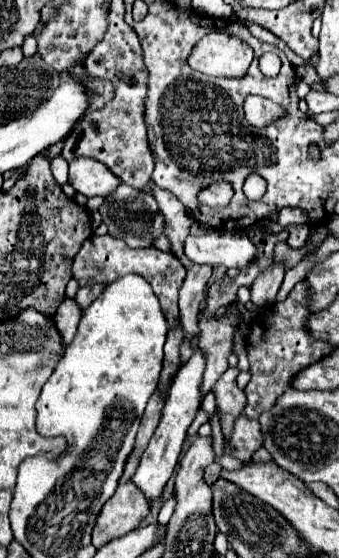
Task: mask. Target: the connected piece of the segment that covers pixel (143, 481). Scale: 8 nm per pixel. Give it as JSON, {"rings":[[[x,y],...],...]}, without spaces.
{"rings":[[[194,351],[190,361],[184,367],[180,367],[180,373],[176,373],[174,383],[166,397],[162,419],[160,419],[146,451],[140,457],[136,473],[130,479],[138,489],[142,489],[144,497],[148,497],[148,503],[156,501],[162,495],[164,485],[168,483],[168,479],[174,473],[174,467],[176,467],[180,451],[182,451],[182,443],[186,439],[186,429],[190,427],[190,423],[194,421],[194,417],[200,409],[200,389],[198,387],[202,383],[202,373],[204,373],[204,355],[200,351]]]}

